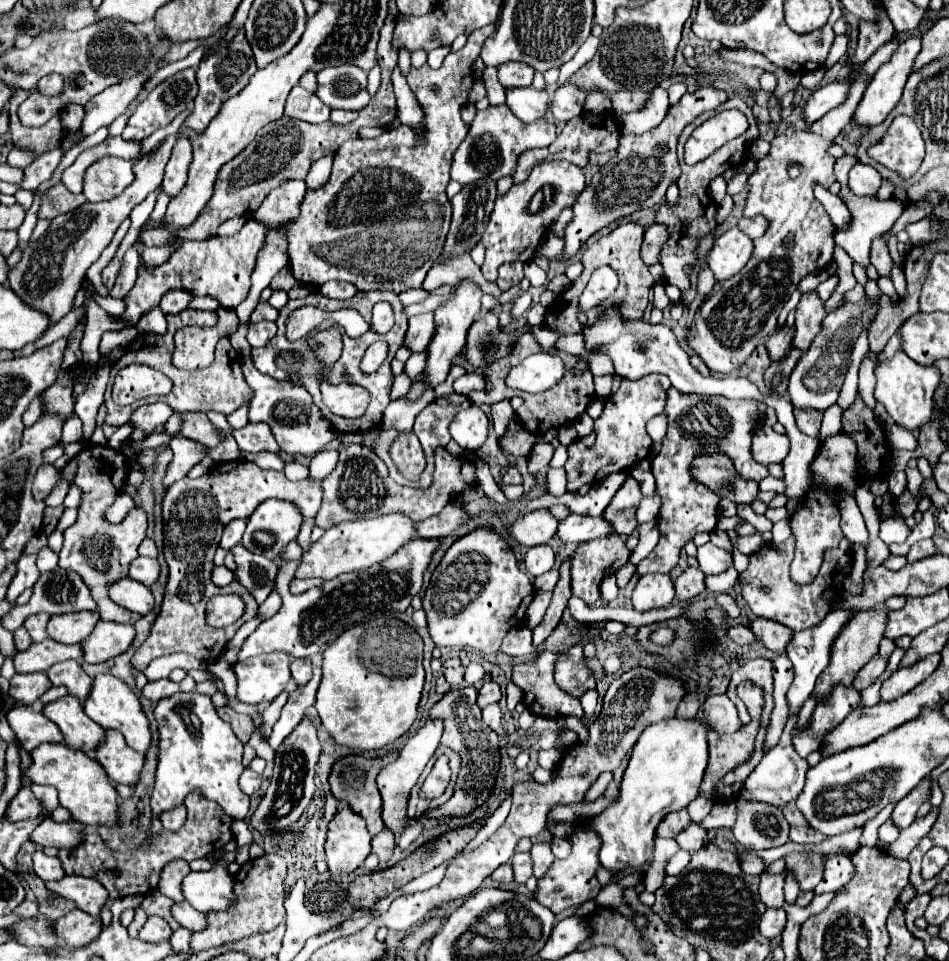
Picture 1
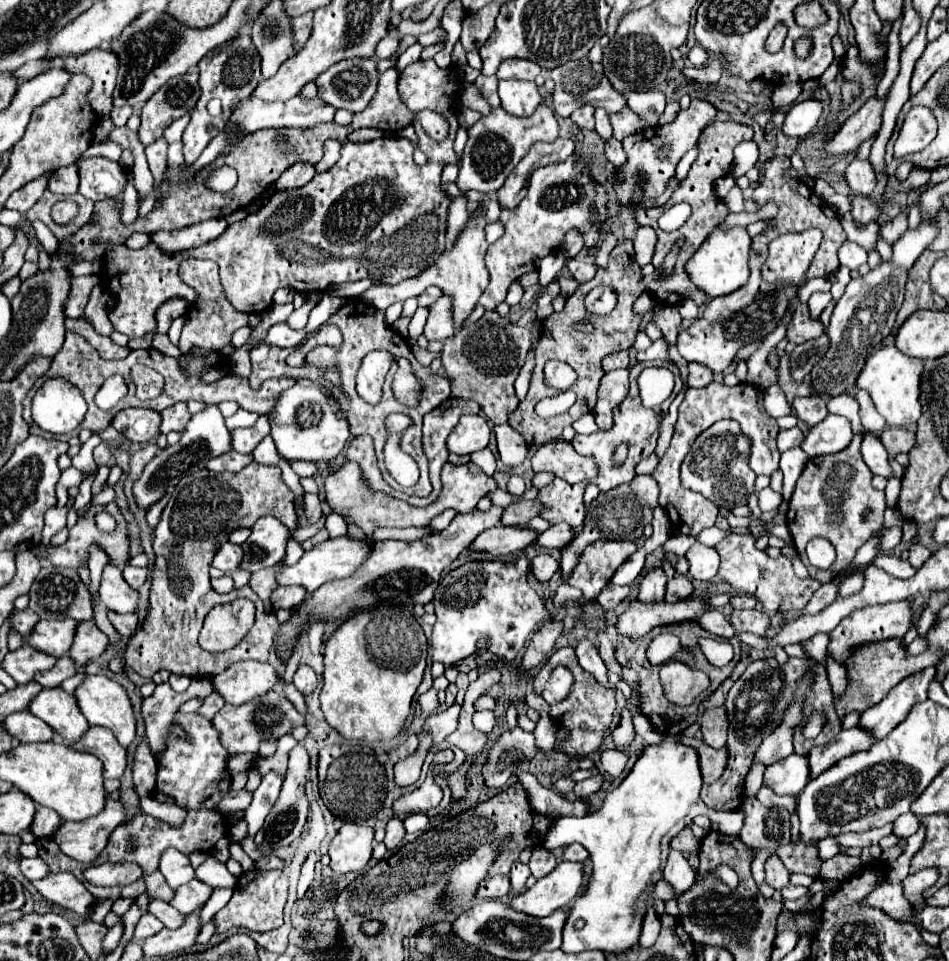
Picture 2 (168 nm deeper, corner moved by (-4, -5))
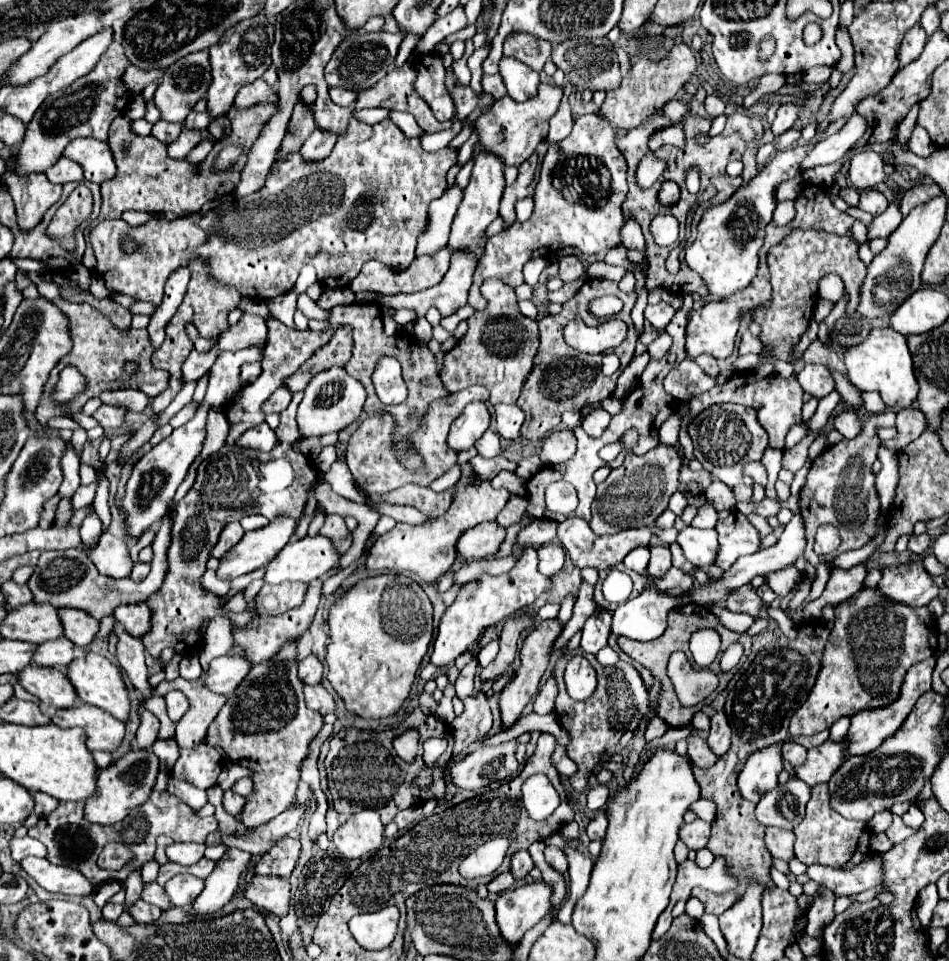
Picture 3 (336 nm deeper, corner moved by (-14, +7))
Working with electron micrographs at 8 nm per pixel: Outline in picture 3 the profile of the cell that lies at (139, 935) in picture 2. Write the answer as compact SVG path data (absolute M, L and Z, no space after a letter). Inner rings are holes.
M138 900L128 912L134 916L134 920L138 924L154 924L154 922L158 922L158 918L162 914L162 910L158 910L158 906L152 906L144 900Z

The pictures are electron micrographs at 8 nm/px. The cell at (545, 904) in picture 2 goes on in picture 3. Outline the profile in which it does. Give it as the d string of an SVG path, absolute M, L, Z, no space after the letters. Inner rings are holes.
M544 880L506 890L496 900L496 920L502 936L518 944L526 930L552 912L552 886Z

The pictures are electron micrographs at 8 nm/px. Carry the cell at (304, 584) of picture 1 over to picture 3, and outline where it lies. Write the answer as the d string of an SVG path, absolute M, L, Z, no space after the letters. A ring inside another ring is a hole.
M282 582L282 584L264 584L256 596L256 608L260 614L284 614L290 608L302 604L308 584L304 582Z

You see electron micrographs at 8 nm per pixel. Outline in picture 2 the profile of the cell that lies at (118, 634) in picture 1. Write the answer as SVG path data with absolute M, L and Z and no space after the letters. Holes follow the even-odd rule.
M88 620L76 626L76 634L74 634L68 654L80 666L86 660L98 658L106 650L106 646L108 646L108 638L98 630L94 620Z

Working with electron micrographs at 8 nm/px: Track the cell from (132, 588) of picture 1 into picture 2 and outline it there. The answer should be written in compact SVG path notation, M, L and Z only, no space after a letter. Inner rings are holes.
M110 562L102 570L100 600L106 604L108 610L114 610L118 614L136 612L138 608L138 592L124 582L120 568L112 566Z

